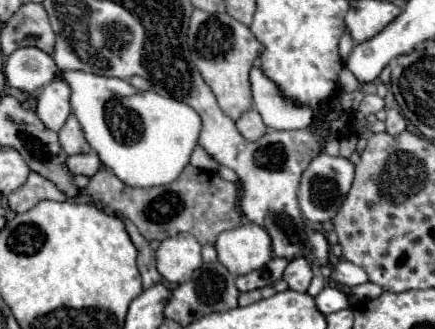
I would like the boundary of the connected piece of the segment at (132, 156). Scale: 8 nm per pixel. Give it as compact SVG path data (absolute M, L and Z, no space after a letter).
M65 71L63 79L71 87L71 109L83 129L87 143L99 155L101 163L125 185L157 187L173 183L181 175L181 171L189 163L193 149L197 147L201 133L201 117L193 107L173 97L161 97L155 91L139 91L125 79L89 75L83 71Z

